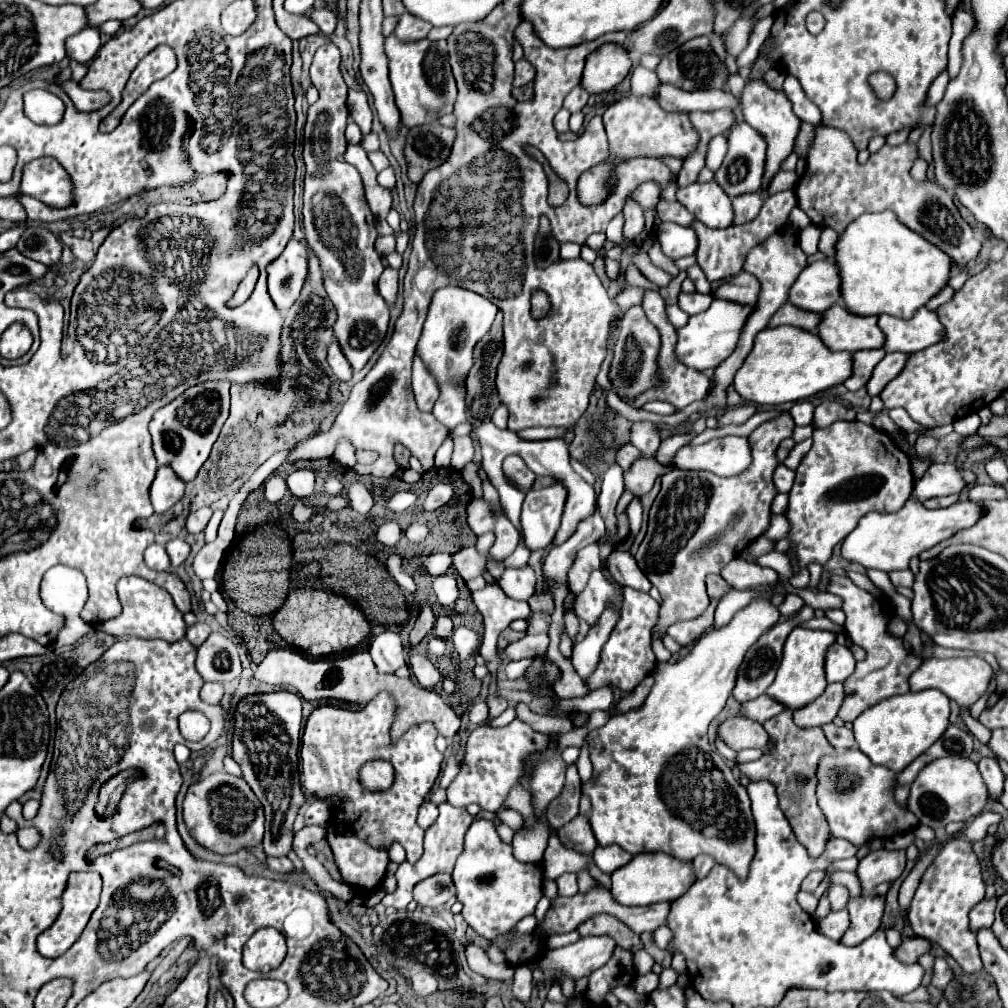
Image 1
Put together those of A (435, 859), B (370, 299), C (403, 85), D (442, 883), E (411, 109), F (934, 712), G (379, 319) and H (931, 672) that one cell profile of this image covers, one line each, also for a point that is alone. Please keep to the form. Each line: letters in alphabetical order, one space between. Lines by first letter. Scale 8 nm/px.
A
B G
C E
D
F
H

